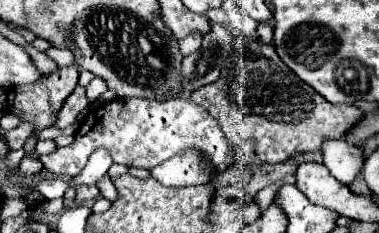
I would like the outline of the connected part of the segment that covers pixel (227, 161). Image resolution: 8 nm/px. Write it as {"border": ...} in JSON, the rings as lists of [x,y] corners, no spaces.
{"border":[[[114,99],[98,109],[90,109],[74,137],[74,143],[70,147],[58,147],[50,155],[42,155],[42,165],[50,173],[72,179],[84,169],[90,153],[98,147],[108,149],[114,163],[128,167],[152,169],[188,147],[206,151],[206,157],[218,171],[234,167],[234,147],[226,141],[216,119],[190,99],[170,99],[164,103],[148,99]]]}

